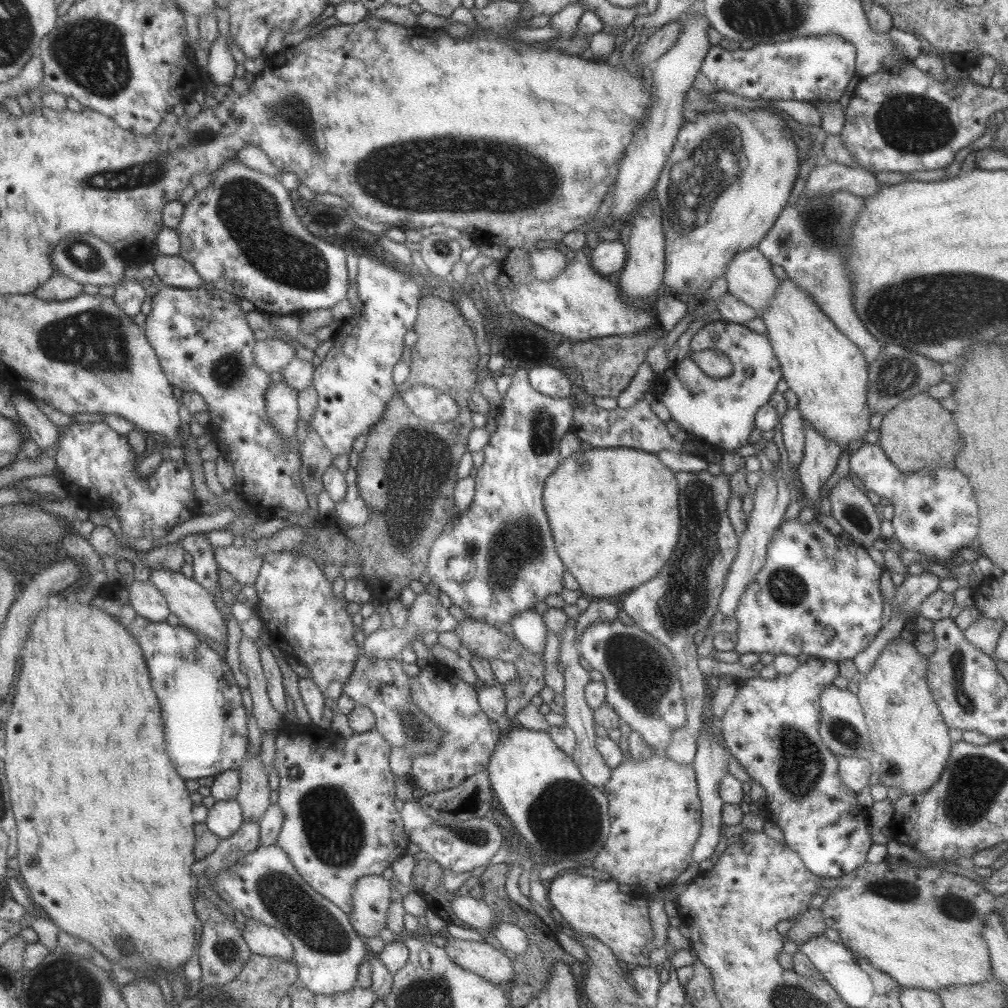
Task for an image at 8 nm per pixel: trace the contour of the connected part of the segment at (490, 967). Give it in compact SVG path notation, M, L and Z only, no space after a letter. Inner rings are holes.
M444 934L446 944L442 947L445 954L457 966L473 972L489 982L505 982L513 976L511 960L499 952L499 948L491 948L485 942L462 940Z

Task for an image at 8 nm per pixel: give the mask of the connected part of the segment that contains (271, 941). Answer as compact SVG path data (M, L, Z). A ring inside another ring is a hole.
M246 918L240 930L240 935L253 954L293 961L293 945L276 928L260 923L258 920Z

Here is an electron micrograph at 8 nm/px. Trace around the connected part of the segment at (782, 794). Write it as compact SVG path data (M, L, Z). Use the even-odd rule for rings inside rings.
M807 658L802 664L798 664L791 674L781 675L778 674L777 678L768 680L765 678L749 678L739 680L738 690L732 700L732 703L725 709L724 715L720 718L718 725L725 741L725 746L729 750L729 754L737 760L737 762L743 766L743 770L748 774L751 780L761 785L761 788L765 790L766 801L762 808L764 817L766 820L774 823L783 834L784 842L787 846L795 851L805 865L805 868L821 878L840 878L844 874L855 870L858 866L861 866L865 862L865 856L867 856L867 850L871 846L870 832L867 832L868 824L868 809L861 807L857 804L855 799L856 792L847 788L839 778L838 775L838 760L837 757L823 744L821 737L818 733L819 717L820 717L820 704L819 693L823 689L832 685L833 678L837 677L838 666L836 662L827 659Z

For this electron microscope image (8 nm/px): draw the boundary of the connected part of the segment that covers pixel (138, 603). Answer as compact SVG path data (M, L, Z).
M133 580L126 588L128 601L135 613L152 622L165 622L169 608L165 598L148 581Z

